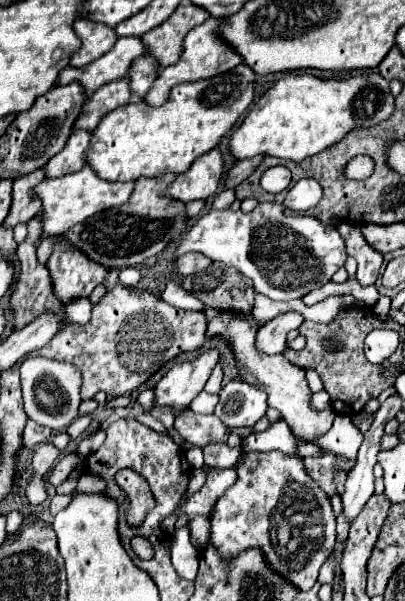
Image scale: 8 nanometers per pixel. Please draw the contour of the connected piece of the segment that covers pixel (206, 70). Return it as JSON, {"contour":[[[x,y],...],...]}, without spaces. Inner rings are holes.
{"contour":[[[210,17],[206,23],[194,27],[188,31],[188,35],[184,37],[184,47],[182,47],[182,55],[180,55],[180,61],[176,65],[170,65],[166,69],[160,69],[156,81],[152,83],[152,87],[148,89],[148,93],[142,97],[144,103],[152,105],[152,107],[158,107],[166,101],[170,89],[178,83],[186,83],[186,81],[200,81],[200,79],[210,79],[214,75],[220,75],[220,73],[226,73],[230,69],[234,69],[236,65],[242,63],[240,55],[230,47],[226,45],[214,31],[218,27],[220,19],[214,19]]]}

